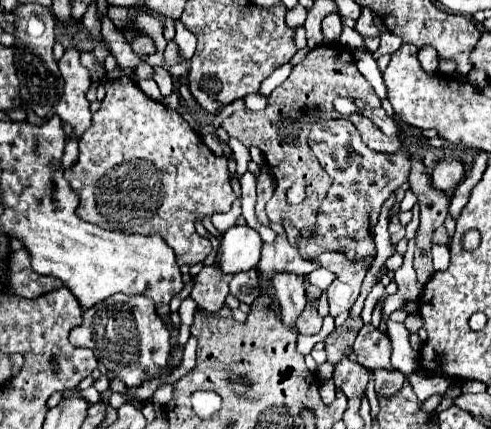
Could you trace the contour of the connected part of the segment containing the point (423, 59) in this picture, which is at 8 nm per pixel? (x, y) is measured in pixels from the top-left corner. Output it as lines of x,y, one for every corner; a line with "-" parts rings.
421,48
419,50
419,62
423,66
425,72
429,74
437,74
439,72
439,56
437,56
437,50
435,48

